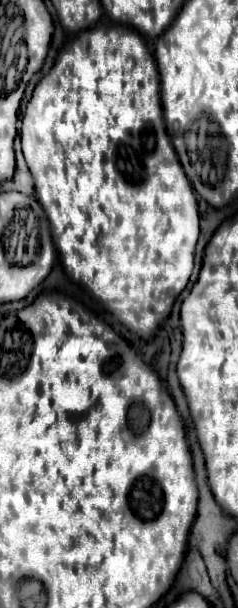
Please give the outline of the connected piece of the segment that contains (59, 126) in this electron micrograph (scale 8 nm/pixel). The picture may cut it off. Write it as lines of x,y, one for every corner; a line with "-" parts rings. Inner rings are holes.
119,24
93,26
77,34
51,72
35,86
23,114
21,142
35,180
35,196
47,212
67,276
85,284
127,330
147,340
171,314
175,298
189,282
199,238
199,212
195,190
165,130
159,72
143,38

